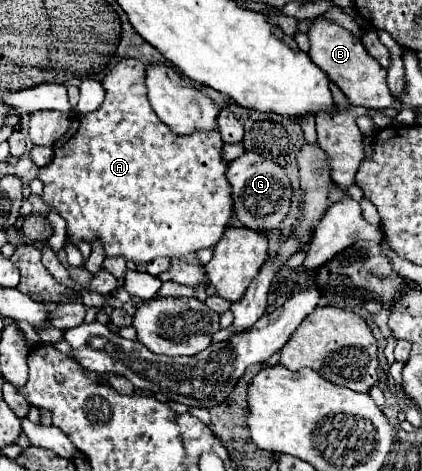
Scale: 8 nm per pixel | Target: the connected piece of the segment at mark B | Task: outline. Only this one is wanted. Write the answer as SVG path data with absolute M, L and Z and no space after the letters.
M317 18L309 30L309 40L311 40L311 50L309 56L311 60L323 68L323 72L343 90L349 102L353 106L365 106L365 108L395 108L403 110L403 104L399 98L395 98L387 86L387 70L375 62L373 56L367 54L359 38L355 38L349 30L343 26L329 22L325 18Z

